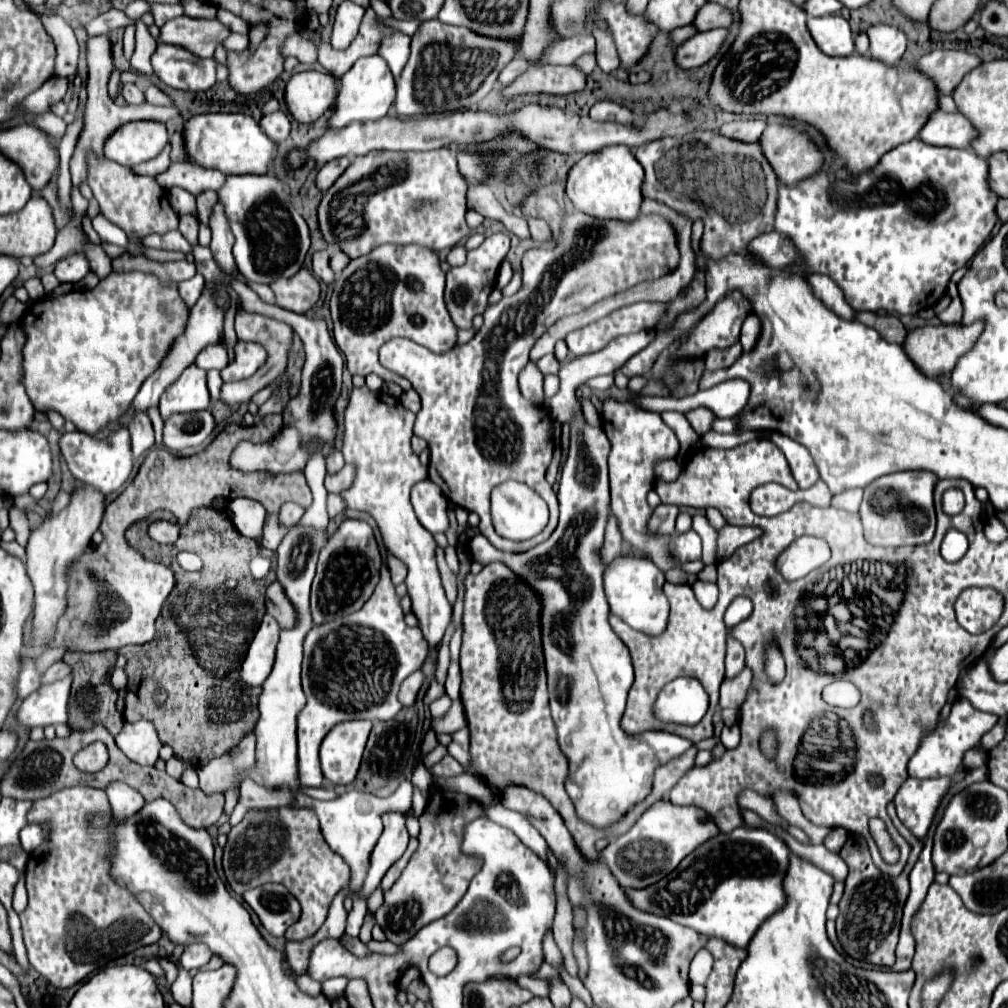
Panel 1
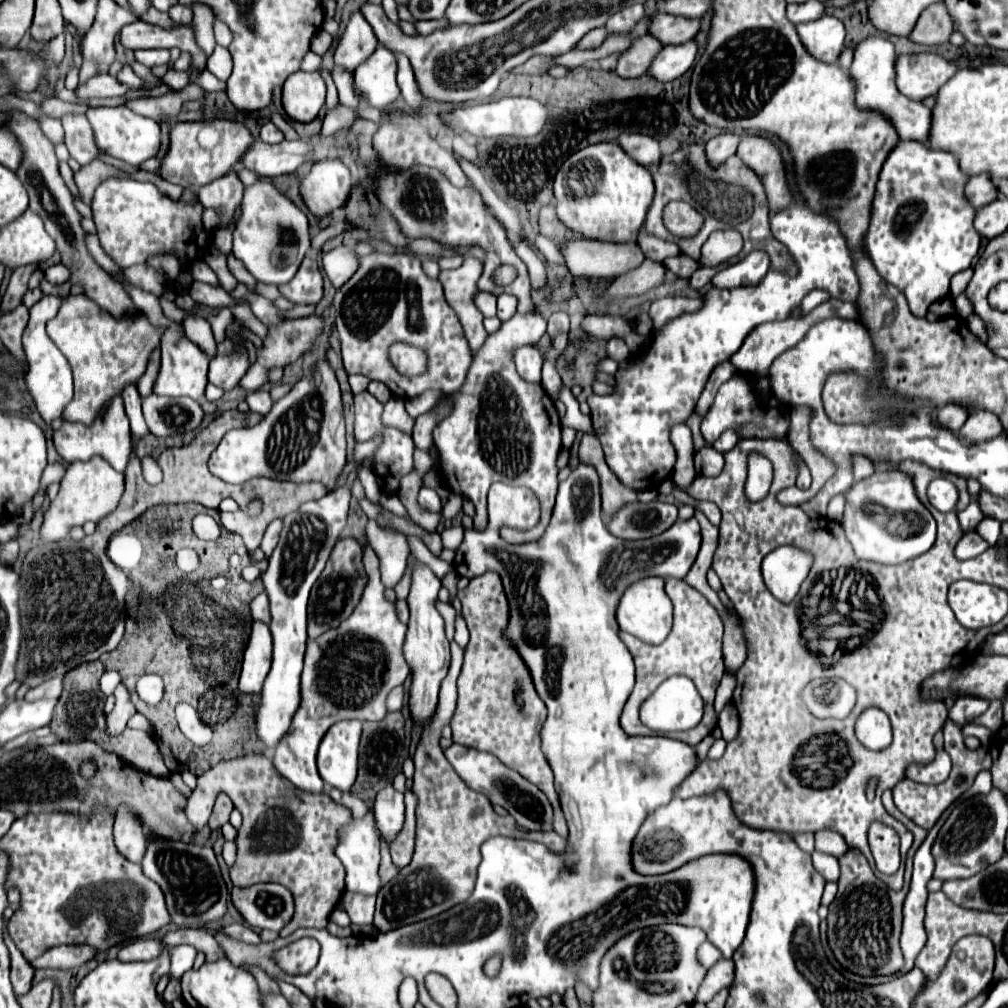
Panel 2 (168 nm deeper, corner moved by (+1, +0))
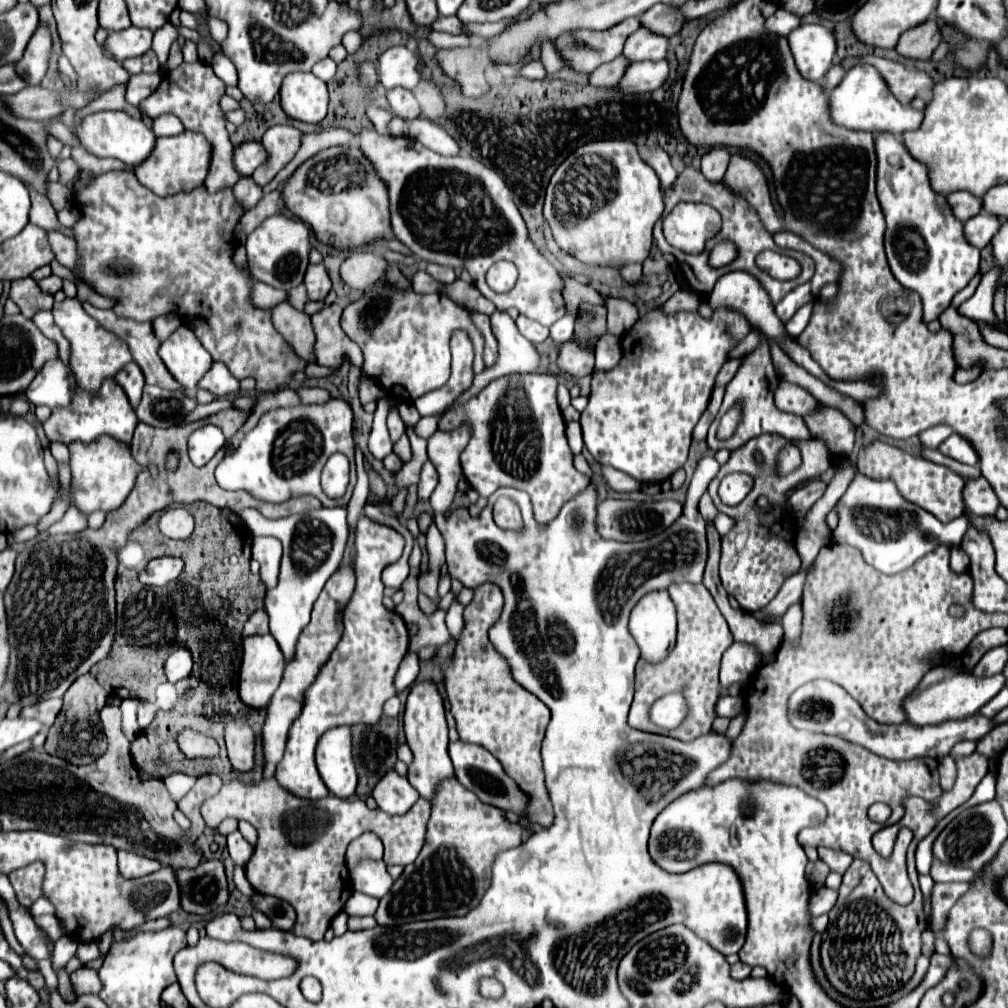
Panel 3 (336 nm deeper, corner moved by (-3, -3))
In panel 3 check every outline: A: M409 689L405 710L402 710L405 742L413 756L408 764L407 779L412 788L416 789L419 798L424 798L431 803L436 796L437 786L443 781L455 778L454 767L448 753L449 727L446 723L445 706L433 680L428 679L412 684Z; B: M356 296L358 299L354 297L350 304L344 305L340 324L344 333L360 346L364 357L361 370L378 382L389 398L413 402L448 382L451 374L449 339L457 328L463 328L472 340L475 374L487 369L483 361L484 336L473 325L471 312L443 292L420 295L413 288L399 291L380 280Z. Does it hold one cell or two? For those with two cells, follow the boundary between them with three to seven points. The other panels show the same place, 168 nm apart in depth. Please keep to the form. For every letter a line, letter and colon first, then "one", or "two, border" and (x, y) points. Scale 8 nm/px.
A: one
B: one

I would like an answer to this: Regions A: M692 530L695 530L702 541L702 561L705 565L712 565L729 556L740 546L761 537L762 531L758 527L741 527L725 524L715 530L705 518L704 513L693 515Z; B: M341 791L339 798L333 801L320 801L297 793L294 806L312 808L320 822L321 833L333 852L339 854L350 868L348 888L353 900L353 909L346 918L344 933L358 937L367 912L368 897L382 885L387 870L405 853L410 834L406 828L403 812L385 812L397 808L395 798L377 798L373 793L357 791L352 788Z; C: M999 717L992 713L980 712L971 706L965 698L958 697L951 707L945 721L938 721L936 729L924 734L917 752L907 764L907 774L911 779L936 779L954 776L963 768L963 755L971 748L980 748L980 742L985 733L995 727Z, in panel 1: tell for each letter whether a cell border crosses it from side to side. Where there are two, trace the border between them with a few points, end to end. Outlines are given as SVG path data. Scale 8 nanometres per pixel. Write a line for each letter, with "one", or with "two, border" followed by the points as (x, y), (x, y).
A: two, border (716, 531), (714, 557), (716, 562)
B: two, border (384, 811), (380, 816), (382, 831), (370, 853), (367, 873), (358, 893), (366, 898)
C: one

